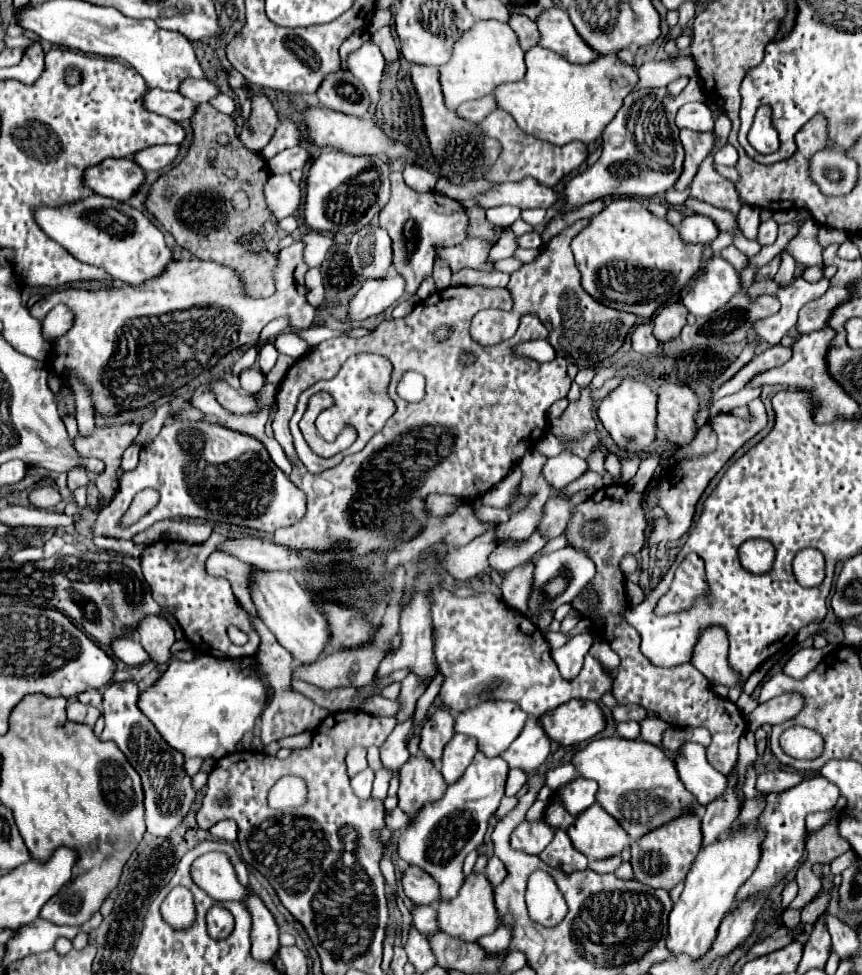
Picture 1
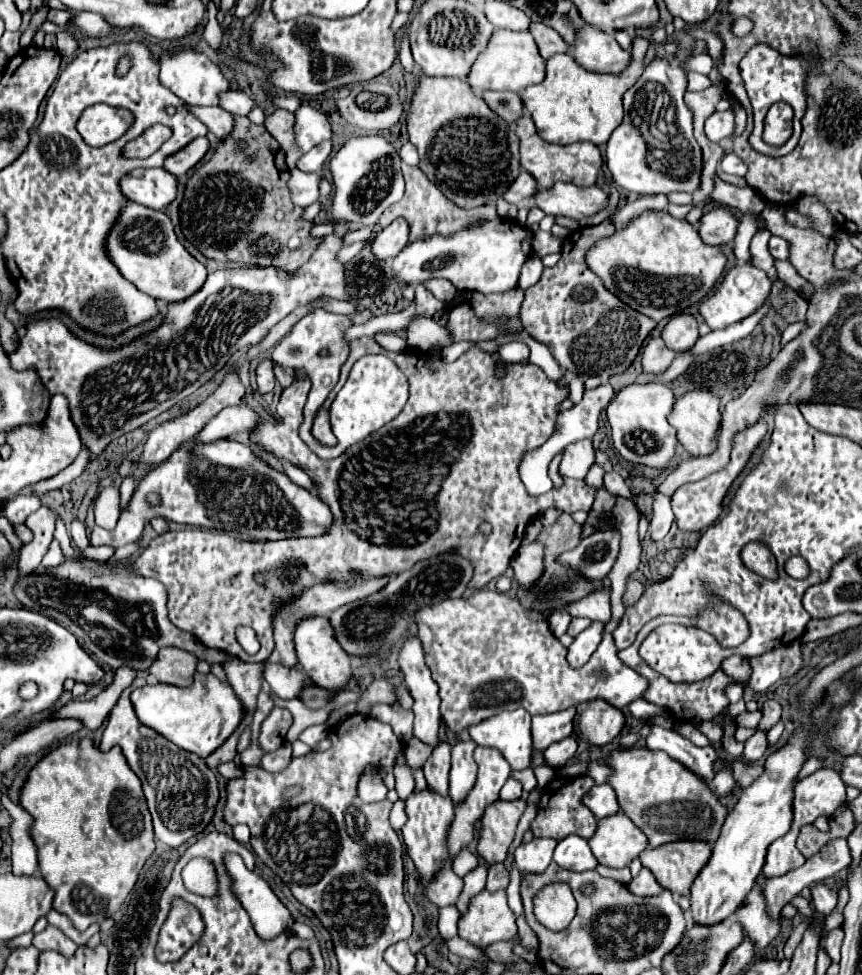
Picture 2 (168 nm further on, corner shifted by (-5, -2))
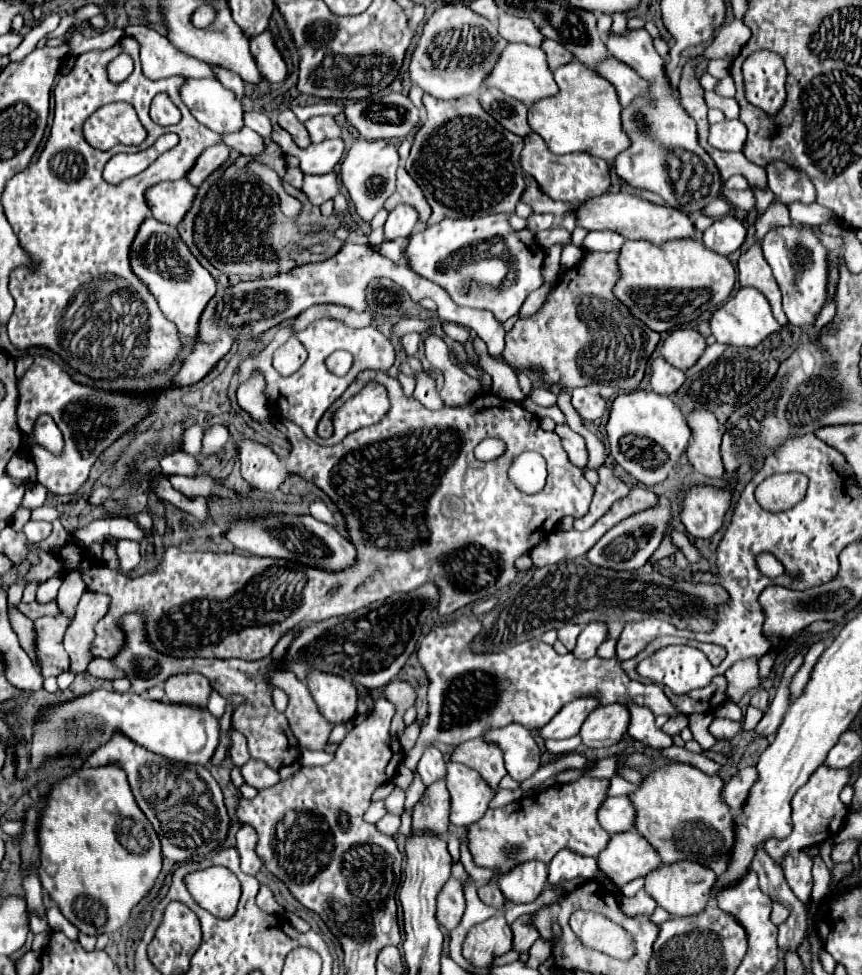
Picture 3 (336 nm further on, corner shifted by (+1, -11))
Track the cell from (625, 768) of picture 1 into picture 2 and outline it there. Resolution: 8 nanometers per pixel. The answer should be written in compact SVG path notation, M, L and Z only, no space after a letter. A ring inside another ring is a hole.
M627 748L611 752L607 764L613 770L609 784L617 792L621 810L647 834L651 848L677 840L703 840L709 844L717 842L729 808L721 804L703 778L693 774L681 762L673 760L665 752Z

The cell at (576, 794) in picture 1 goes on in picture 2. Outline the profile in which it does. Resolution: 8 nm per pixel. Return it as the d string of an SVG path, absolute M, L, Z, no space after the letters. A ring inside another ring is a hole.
M609 784L595 786L589 794L585 794L585 804L589 806L589 810L591 810L599 820L621 812L621 808L619 808L619 804L617 804L615 790L613 790Z

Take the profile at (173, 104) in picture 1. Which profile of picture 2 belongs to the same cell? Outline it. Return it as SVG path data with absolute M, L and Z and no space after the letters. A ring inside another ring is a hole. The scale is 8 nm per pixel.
M193 106L191 108L193 114L197 114L197 118L201 118L201 122L205 122L205 126L209 126L209 132L213 132L217 138L229 138L233 134L233 114L223 110L221 106L213 106L213 108L203 108L203 106Z

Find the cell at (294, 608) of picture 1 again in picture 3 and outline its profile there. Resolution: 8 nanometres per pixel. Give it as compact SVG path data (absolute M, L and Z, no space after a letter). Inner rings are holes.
M311 671L307 675L307 687L321 711L331 723L347 723L357 713L357 687L339 677L327 675L325 671Z

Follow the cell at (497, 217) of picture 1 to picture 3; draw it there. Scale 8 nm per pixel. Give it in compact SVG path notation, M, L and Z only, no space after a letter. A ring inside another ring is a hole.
M529 215L527 217L527 229L531 233L537 233L537 231L545 231L545 229L551 229L553 227L553 221L555 217L553 215Z

